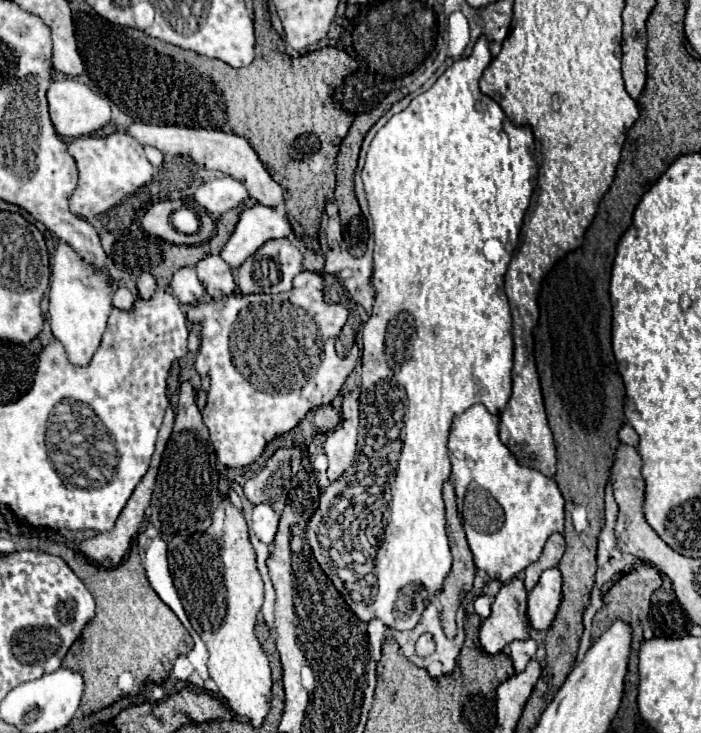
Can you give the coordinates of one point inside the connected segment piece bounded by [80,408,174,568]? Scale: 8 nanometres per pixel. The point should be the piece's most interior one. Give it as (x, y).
(107, 550)

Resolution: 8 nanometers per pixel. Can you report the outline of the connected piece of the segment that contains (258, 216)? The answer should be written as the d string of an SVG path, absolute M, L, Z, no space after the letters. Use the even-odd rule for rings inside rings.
M256 204L240 212L236 228L220 256L232 268L238 268L266 240L282 238L288 234L290 234L290 224L284 214L280 214L276 208Z

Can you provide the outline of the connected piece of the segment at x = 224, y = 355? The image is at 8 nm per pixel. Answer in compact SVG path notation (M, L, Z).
M308 270L296 274L290 292L228 294L220 300L208 300L190 306L186 318L190 324L200 326L202 344L196 358L196 372L210 378L208 404L202 416L210 430L214 452L226 468L252 466L262 456L270 440L294 430L310 410L332 404L360 358L358 348L352 348L350 356L346 358L336 354L334 340L348 320L348 310L340 304L326 304L322 278Z

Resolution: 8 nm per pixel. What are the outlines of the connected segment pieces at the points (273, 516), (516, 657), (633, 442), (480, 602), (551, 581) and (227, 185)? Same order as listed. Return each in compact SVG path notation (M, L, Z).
M270 504L254 506L252 528L254 528L256 536L260 538L260 542L272 544L272 540L276 536L276 530L278 530L278 520L280 520L280 516L270 508Z
M530 638L530 640L514 640L512 644L510 644L510 658L512 658L512 662L514 662L514 668L516 668L516 672L522 672L524 668L526 668L526 664L534 658L534 654L536 654L536 642Z
M624 424L622 426L622 430L618 432L618 436L620 436L620 442L622 444L628 444L628 446L638 446L638 434L634 432L634 428L630 426L630 424Z
M482 594L482 596L476 598L476 602L474 602L474 610L476 610L476 614L478 614L482 620L488 618L488 612L492 612L490 608L492 608L492 598L490 598L490 596Z
M558 568L546 570L528 594L528 618L534 630L548 630L562 600L562 576Z
M222 176L202 184L194 194L194 204L218 218L222 212L236 208L244 198L248 198L248 190L232 176Z

